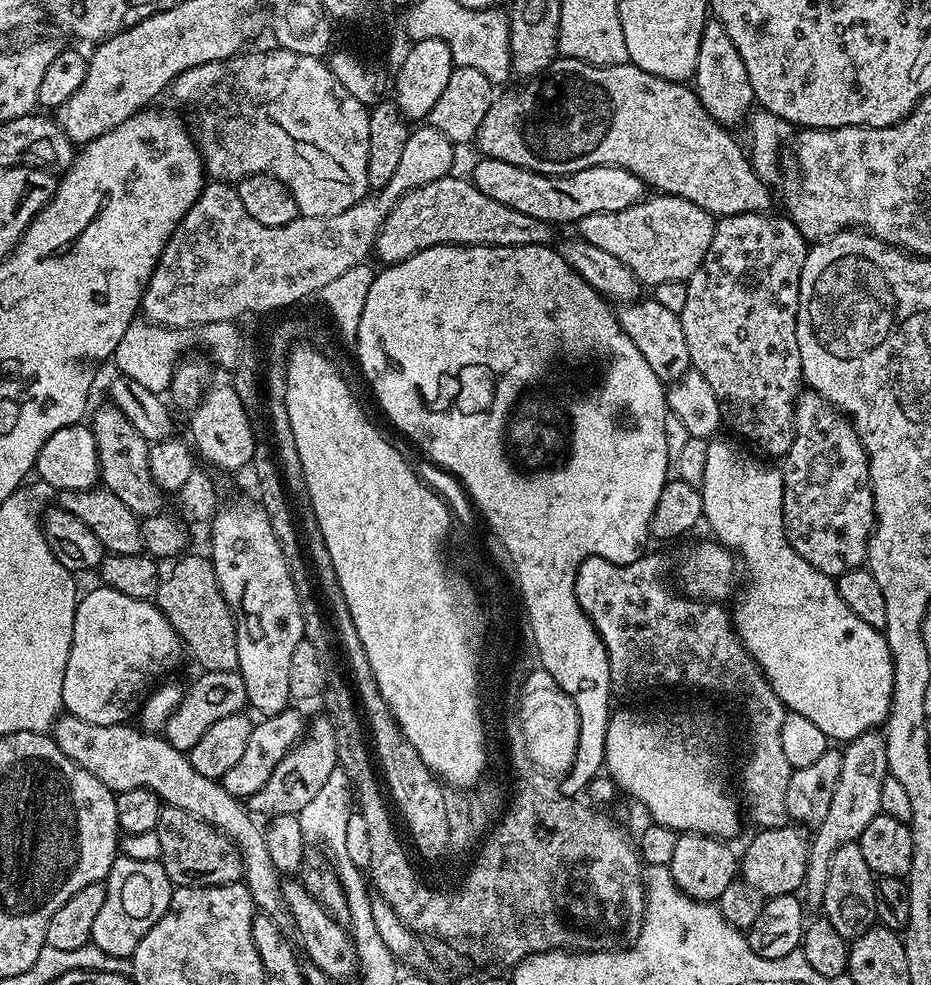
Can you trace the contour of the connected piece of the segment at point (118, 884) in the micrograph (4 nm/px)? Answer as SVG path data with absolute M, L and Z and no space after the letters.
M125 854L117 855L106 881L106 902L94 918L91 943L108 956L131 957L142 938L166 914L174 885L160 862L140 861Z

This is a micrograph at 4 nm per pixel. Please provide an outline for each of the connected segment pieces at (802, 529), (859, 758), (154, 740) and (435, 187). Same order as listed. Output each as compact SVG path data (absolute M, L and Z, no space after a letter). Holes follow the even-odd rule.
M823 403L808 404L799 409L796 438L788 455L783 457L784 535L788 543L810 566L833 578L846 570L859 568L868 554L868 537L874 523L872 485L868 482L868 459L849 425L833 414Z
M874 734L857 736L843 749L842 778L838 782L838 790L834 790L834 802L830 802L827 814L824 815L823 820L819 821L817 828L820 829L816 832L816 838L814 836L810 842L808 869L806 870L806 878L802 889L809 909L819 909L823 905L823 896L826 894L827 879L830 875L831 860L834 859L838 849L844 844L859 841L862 830L866 830L866 826L870 826L870 822L874 822L874 818L881 815L880 803L884 800L884 776L886 780L889 770L886 750L884 749L885 741L883 739L878 740L875 736Z
M61 715L54 725L54 739L62 754L70 758L82 770L94 774L113 793L119 794L135 788L149 788L156 784L156 791L160 784L168 788L168 792L161 794L160 799L172 796L176 788L180 788L180 780L172 776L172 772L188 772L190 762L185 753L168 743L167 739L150 734L144 734L130 724L115 724L114 726L94 726L92 723L82 722L77 716ZM160 772L168 772L168 776L160 776Z
M455 175L443 176L420 188L413 188L405 196L400 197L391 208L388 209L384 220L376 229L374 239L374 256L381 260L381 265L391 266L418 254L427 248L442 246L443 244L458 244L467 246L469 244L489 244L492 248L498 246L522 246L523 244L541 244L547 241L549 225L541 220L530 218L502 202L494 202L482 190L478 190L475 184L467 179L455 180Z

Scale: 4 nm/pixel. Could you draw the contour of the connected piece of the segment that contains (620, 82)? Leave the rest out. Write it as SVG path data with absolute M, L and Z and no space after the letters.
M557 58L552 61L552 65L545 70L539 79L532 78L528 84L513 100L508 100L505 104L494 102L488 108L486 118L482 122L478 133L478 145L485 157L502 162L510 162L519 168L528 168L531 172L540 172L543 176L568 176L571 172L586 170L587 168L597 168L603 164L614 168L625 168L628 172L634 173L644 181L645 185L652 184L661 193L669 196L681 196L690 202L694 202L702 210L712 213L713 217L722 216L742 216L756 212L767 213L768 207L772 204L772 196L769 185L760 181L758 174L752 169L752 161L736 145L736 140L731 136L729 129L720 121L715 120L704 105L700 102L700 97L687 83L667 80L661 76L650 74L646 70L639 68L637 64L631 62L585 62L583 60L569 60L567 58Z

